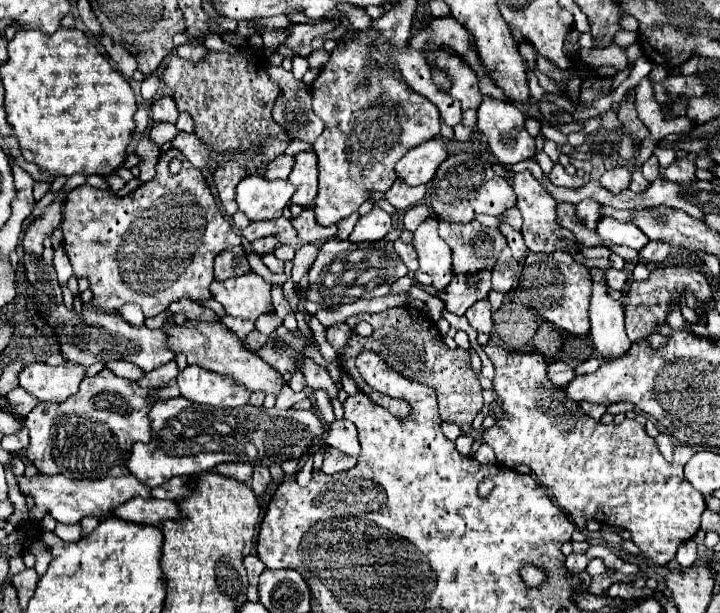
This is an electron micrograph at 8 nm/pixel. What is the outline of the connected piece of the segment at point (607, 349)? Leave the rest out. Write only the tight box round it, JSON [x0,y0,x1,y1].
[590,269,632,359]

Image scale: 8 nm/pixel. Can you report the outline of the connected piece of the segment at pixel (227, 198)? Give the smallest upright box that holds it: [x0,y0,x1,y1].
[214,161,248,215]

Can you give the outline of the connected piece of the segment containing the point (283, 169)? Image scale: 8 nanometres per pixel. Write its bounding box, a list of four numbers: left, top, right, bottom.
[264,155,294,179]

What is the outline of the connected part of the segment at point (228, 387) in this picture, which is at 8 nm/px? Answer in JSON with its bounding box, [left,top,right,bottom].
[178,367,250,407]

